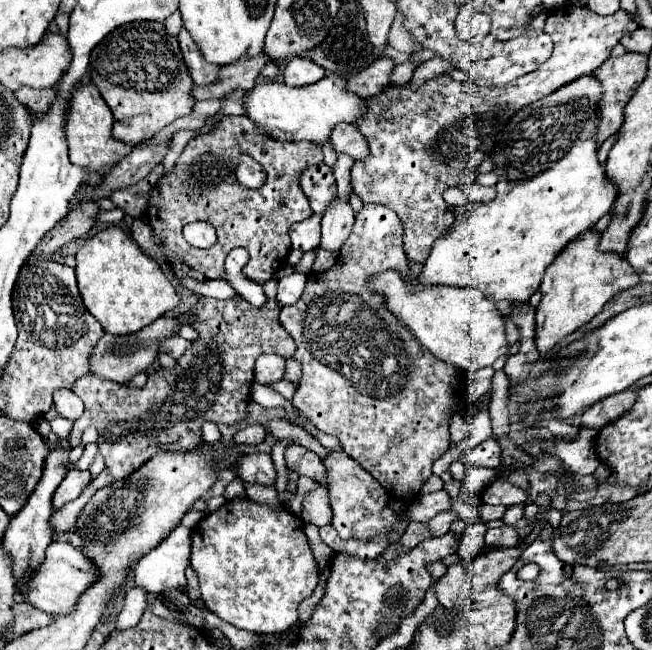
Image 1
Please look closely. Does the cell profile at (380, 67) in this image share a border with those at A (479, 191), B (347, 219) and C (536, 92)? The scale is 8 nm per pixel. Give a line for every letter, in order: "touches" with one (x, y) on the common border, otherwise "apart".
A: apart
B: apart
C: touches (377, 94)

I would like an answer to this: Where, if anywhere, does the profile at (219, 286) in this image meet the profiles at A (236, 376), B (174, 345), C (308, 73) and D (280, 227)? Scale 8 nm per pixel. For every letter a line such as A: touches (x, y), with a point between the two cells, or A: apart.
A: touches (218, 298)
B: apart
C: apart
D: touches (199, 280)

